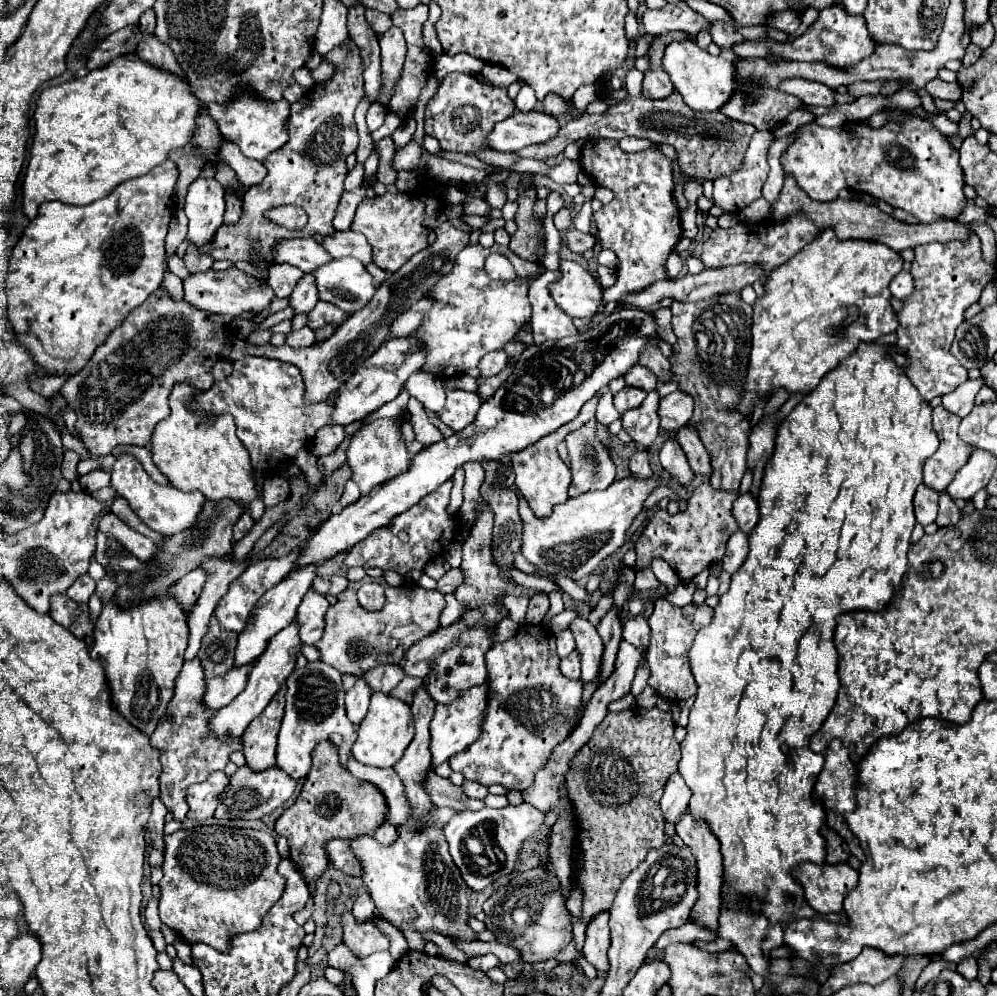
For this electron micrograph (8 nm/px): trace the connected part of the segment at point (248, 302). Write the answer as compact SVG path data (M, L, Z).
M230 266L228 270L214 272L206 270L200 274L190 274L184 280L184 300L194 304L200 310L212 312L212 314L226 314L226 316L242 316L242 314L262 314L270 302L274 300L274 290L268 284L268 280L256 280L252 276L246 276L236 266Z

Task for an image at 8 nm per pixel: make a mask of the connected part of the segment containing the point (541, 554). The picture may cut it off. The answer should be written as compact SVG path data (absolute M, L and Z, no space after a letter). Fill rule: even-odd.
M656 474L648 478L628 476L614 480L614 484L602 492L586 492L556 505L550 518L544 521L534 516L526 504L526 498L520 498L520 516L526 524L522 534L522 554L528 562L548 574L582 580L584 576L592 574L604 558L608 558L624 544L628 528L642 512L646 498L660 486L660 482L662 478Z

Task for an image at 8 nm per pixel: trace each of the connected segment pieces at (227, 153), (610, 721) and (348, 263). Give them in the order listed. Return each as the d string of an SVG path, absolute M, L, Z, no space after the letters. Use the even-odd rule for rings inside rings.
M222 140L218 156L222 156L222 160L226 160L226 164L230 164L230 168L236 172L240 184L244 184L244 186L260 184L266 176L264 164L256 162L256 160L246 160L246 156L242 156L238 152L238 146L230 144L230 140Z
M660 708L608 712L602 724L594 730L590 742L570 762L570 770L566 774L566 788L578 820L578 842L584 854L584 870L580 872L580 876L576 876L578 884L584 890L582 920L572 918L572 932L578 948L582 948L584 944L584 930L590 918L612 906L612 900L622 880L632 872L632 868L636 868L646 858L646 852L652 852L654 848L662 848L662 844L666 844L660 798L666 780L670 778L670 774L676 772L680 760L680 744L674 740L674 728L676 724L672 720L672 714Z
M354 258L332 260L312 274L318 284L320 300L332 302L348 314L362 310L378 290L374 276Z

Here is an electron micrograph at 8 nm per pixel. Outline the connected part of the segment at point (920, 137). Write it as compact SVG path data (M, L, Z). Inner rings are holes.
M910 118L880 130L870 130L858 122L836 128L820 128L812 122L796 132L796 142L780 160L784 172L792 172L812 200L828 202L838 196L838 190L850 188L902 208L922 224L954 220L966 208L958 150L926 120Z

